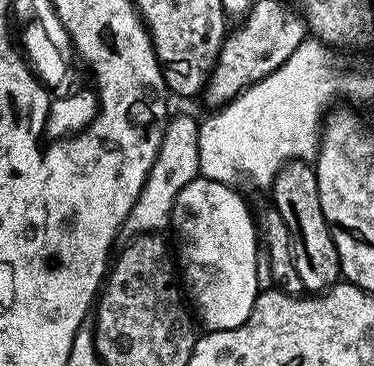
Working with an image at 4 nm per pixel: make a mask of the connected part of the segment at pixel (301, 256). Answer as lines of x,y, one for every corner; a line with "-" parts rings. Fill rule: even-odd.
288,161
276,173
270,190
271,204
282,215
292,240
294,267
298,267
298,279
302,279
305,290
320,295
341,280
340,260
332,232
328,230
322,215
322,203
318,199
316,170
308,161

